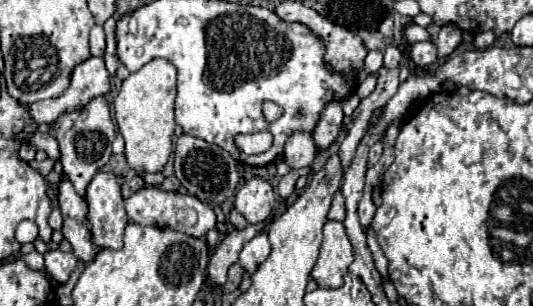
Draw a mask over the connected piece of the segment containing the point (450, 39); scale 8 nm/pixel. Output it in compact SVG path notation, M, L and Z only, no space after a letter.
M444 24L438 38L434 40L434 44L438 48L438 58L450 56L458 48L460 40L462 40L462 30L456 28L456 24Z

